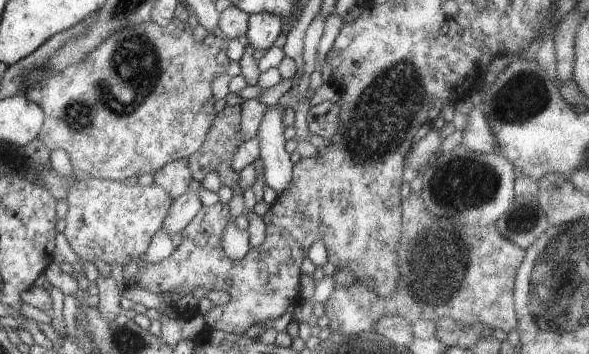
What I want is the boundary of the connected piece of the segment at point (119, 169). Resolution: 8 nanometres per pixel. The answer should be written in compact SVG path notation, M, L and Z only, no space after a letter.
M176 18L166 26L150 19L127 26L101 42L86 60L25 89L22 94L46 113L39 139L51 151L63 149L70 156L77 180L104 178L123 182L133 176L154 175L168 163L191 158L201 149L216 117L212 79L225 74L231 61L227 57L227 41L222 36L210 34L203 43L197 43L192 31L188 22Z

